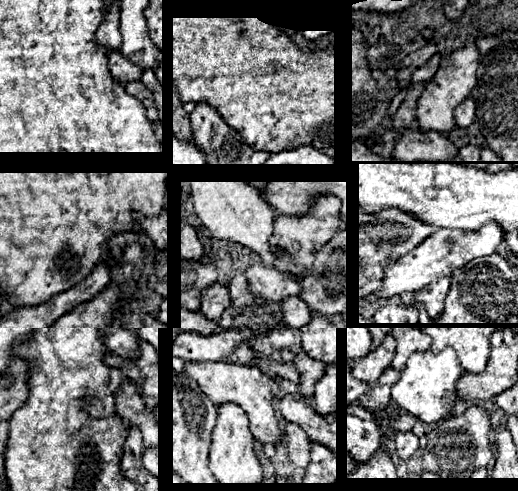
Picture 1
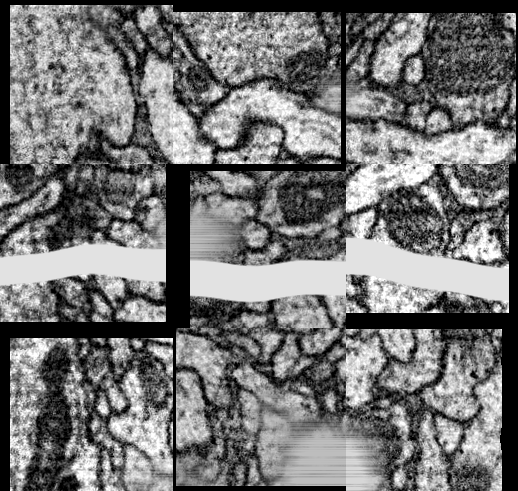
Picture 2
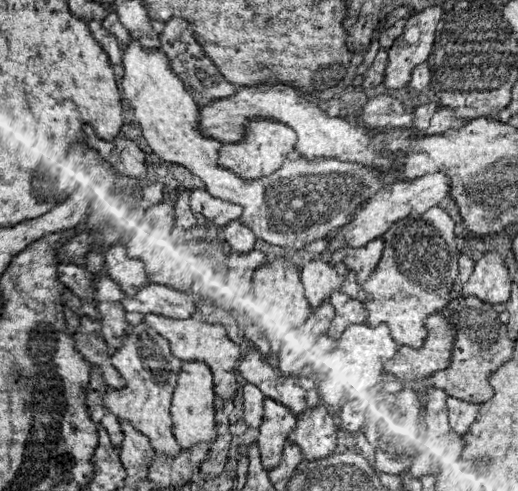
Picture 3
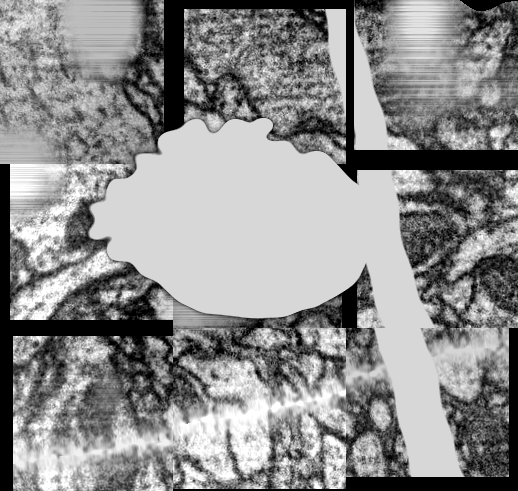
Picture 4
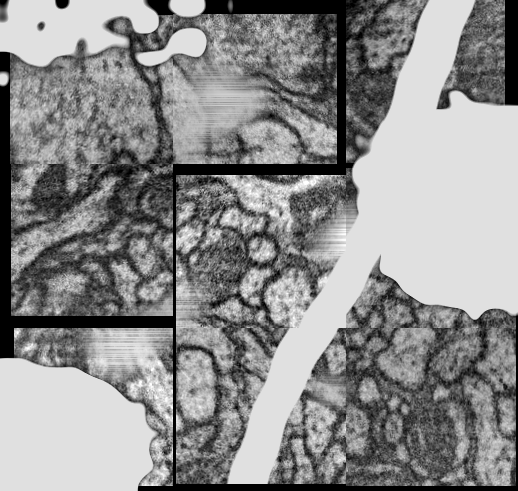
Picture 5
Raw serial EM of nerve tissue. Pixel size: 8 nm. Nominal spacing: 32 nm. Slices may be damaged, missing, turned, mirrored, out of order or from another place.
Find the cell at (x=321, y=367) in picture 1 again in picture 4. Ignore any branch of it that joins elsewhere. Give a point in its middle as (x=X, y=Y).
(x=311, y=367)

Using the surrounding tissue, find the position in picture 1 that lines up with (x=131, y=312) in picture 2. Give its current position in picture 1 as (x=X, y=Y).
(x=181, y=346)

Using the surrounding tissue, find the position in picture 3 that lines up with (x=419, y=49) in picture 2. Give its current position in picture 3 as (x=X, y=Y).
(x=427, y=56)

